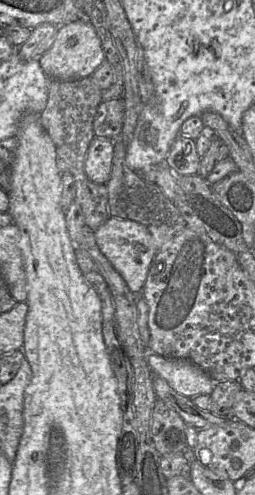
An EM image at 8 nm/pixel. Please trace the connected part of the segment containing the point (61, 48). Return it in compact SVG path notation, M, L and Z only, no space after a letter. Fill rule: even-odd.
M86 18L58 26L52 46L42 56L39 63L51 79L70 80L90 77L106 60L99 36Z

